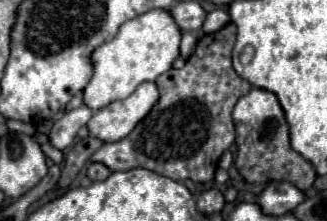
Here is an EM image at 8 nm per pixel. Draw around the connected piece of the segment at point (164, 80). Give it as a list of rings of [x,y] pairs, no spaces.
[[[227,23],[223,31],[201,37],[193,55],[185,61],[183,69],[169,69],[167,73],[157,77],[155,83],[159,87],[161,99],[151,109],[151,113],[145,117],[145,121],[141,121],[121,141],[103,143],[103,147],[91,157],[91,161],[107,165],[111,171],[123,171],[123,169],[135,169],[135,167],[149,169],[149,161],[151,161],[151,169],[163,177],[169,177],[175,181],[185,181],[185,179],[199,181],[197,177],[193,177],[195,169],[199,169],[199,165],[193,167],[193,161],[197,161],[197,157],[201,153],[201,133],[203,133],[203,183],[211,183],[223,151],[227,151],[231,147],[231,143],[235,141],[235,127],[233,127],[231,111],[233,111],[237,99],[243,97],[245,93],[249,93],[249,89],[251,89],[251,85],[245,79],[241,79],[231,67],[231,47],[235,45],[235,31],[237,31],[235,25]]]

